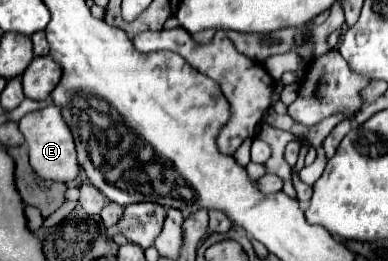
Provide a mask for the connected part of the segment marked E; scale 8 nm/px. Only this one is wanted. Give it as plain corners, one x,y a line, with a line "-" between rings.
48,105
46,109
32,111
20,119
20,131
26,139
28,153
30,153
30,165
34,167
36,175
48,181
62,181
70,183
78,177
80,165
76,161
76,149
70,129
66,127
60,111
56,105

